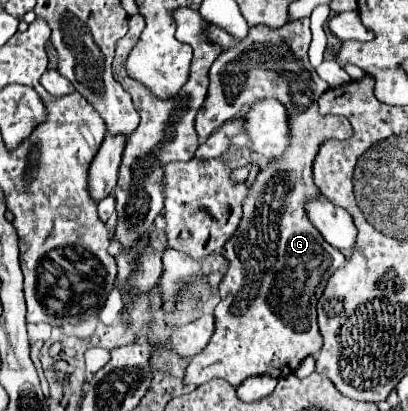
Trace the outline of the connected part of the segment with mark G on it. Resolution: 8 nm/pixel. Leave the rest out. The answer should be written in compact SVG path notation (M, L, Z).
M302 17L290 21L278 29L270 29L268 25L254 25L246 39L230 51L222 53L212 69L210 69L210 87L202 109L196 115L196 133L200 141L206 141L212 131L218 129L228 117L238 117L244 105L252 105L262 99L278 99L286 105L292 127L292 141L286 153L260 169L256 181L250 187L250 197L244 203L242 221L234 233L234 237L224 247L224 257L230 261L230 267L220 283L220 303L214 309L216 315L216 331L208 345L192 357L186 367L186 383L202 385L214 377L226 379L232 387L238 387L244 379L254 375L270 375L284 377L298 369L306 355L314 355L322 347L322 335L316 325L316 301L320 299L326 281L330 275L344 263L344 255L326 245L322 235L314 229L304 213L304 201L318 193L312 181L312 161L316 157L318 145L328 139L346 139L350 137L350 121L344 117L322 117L318 113L318 99L328 89L328 83L320 79L316 69L310 65L308 47L310 47L310 17Z

